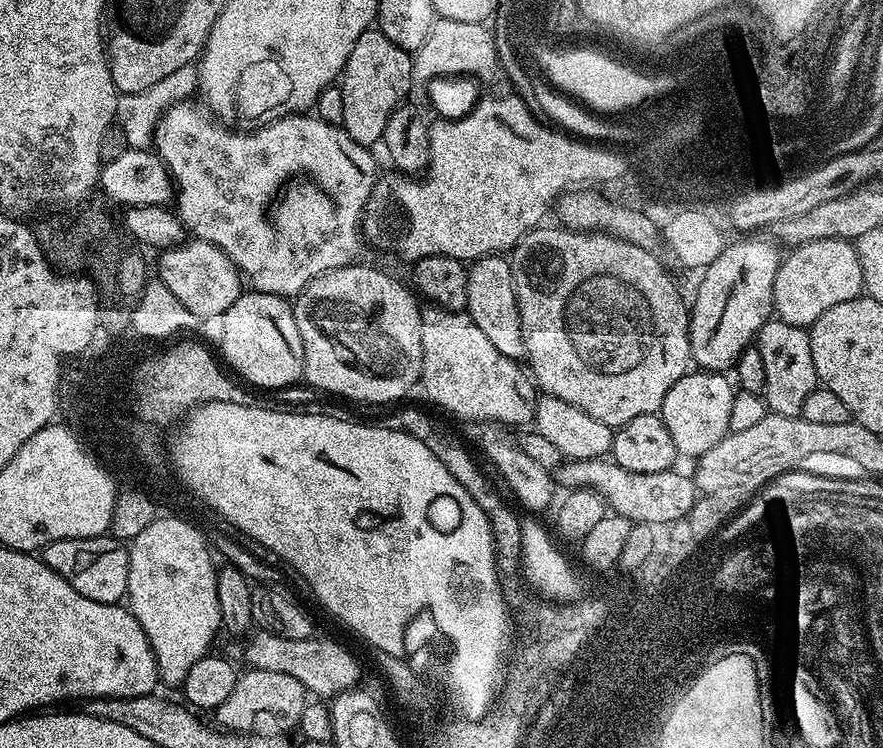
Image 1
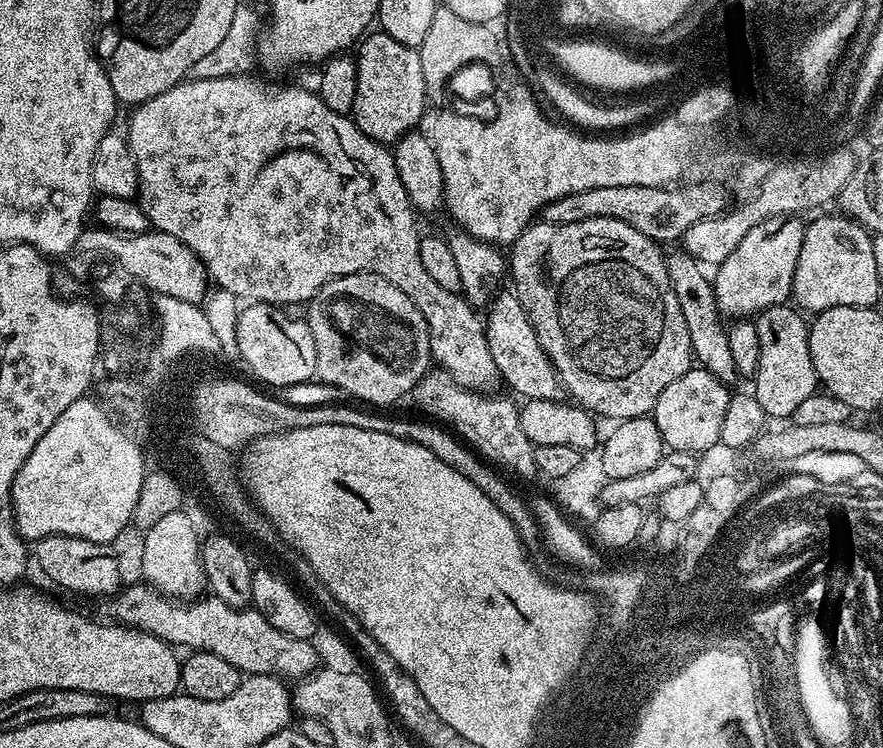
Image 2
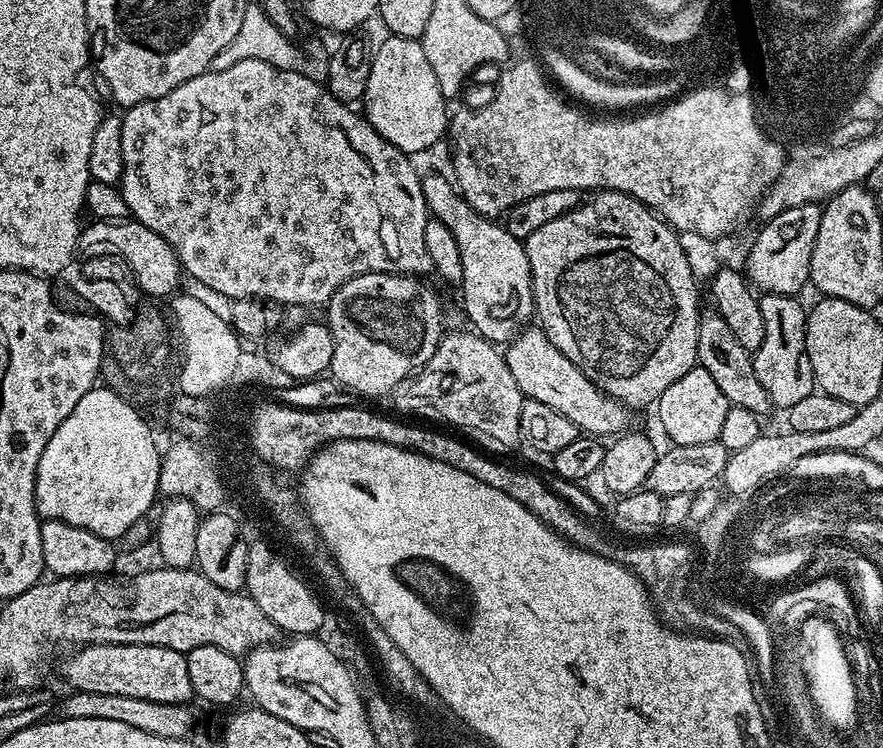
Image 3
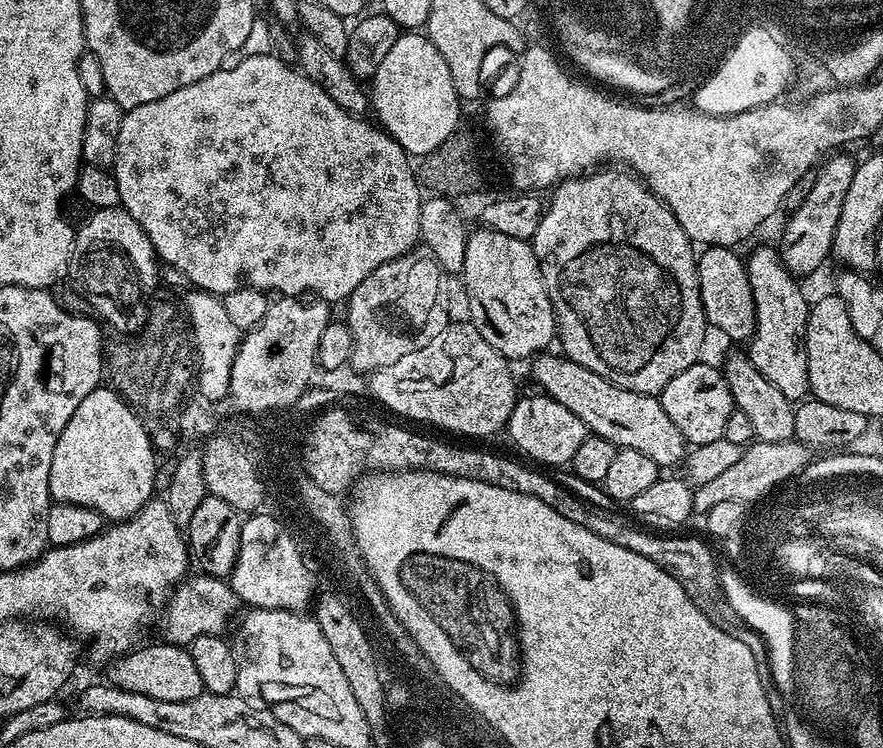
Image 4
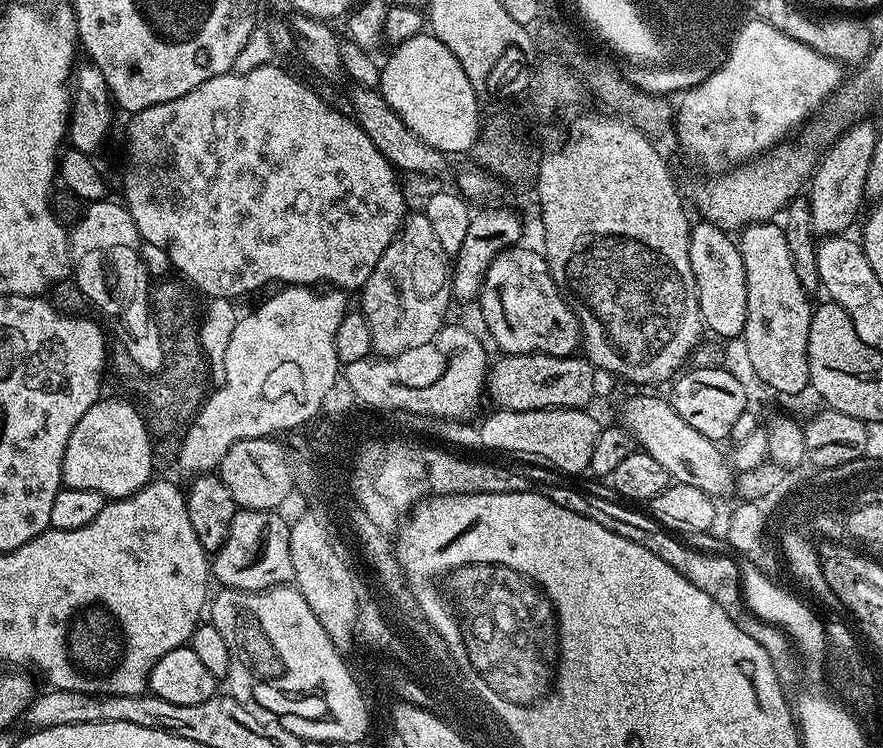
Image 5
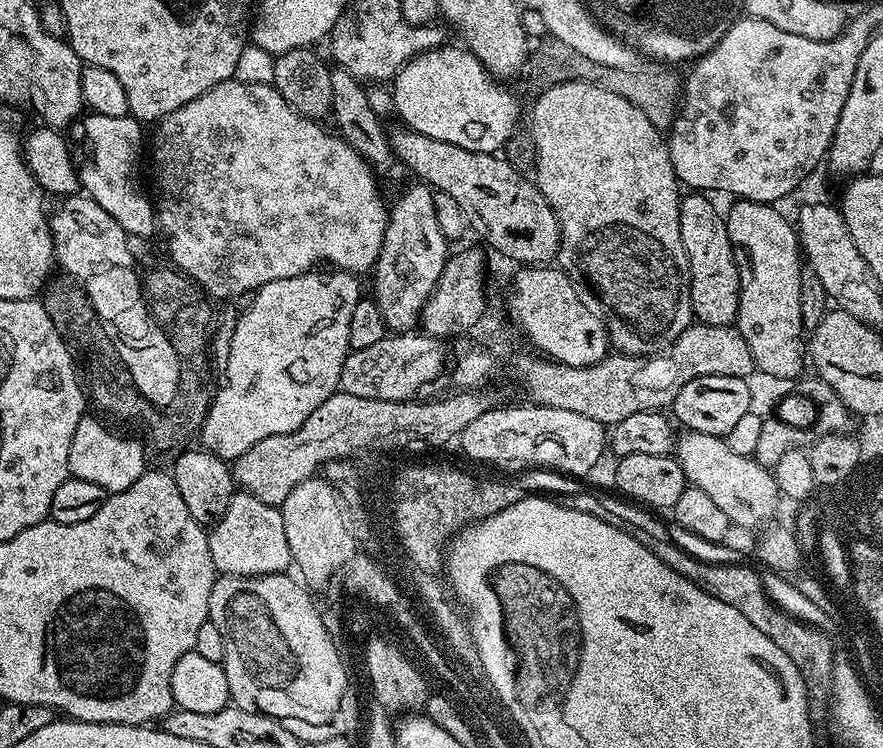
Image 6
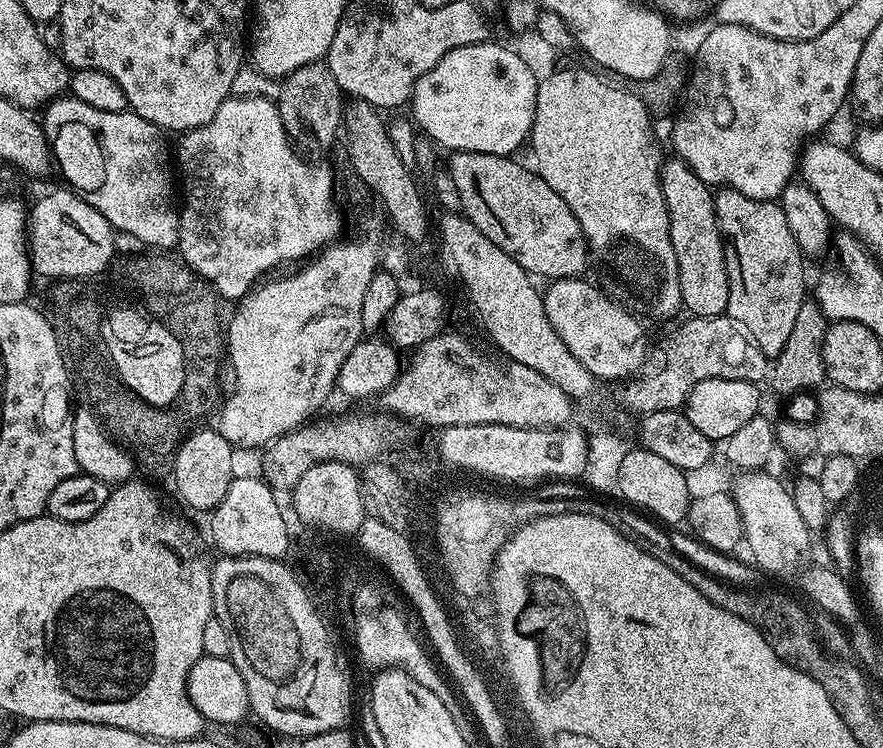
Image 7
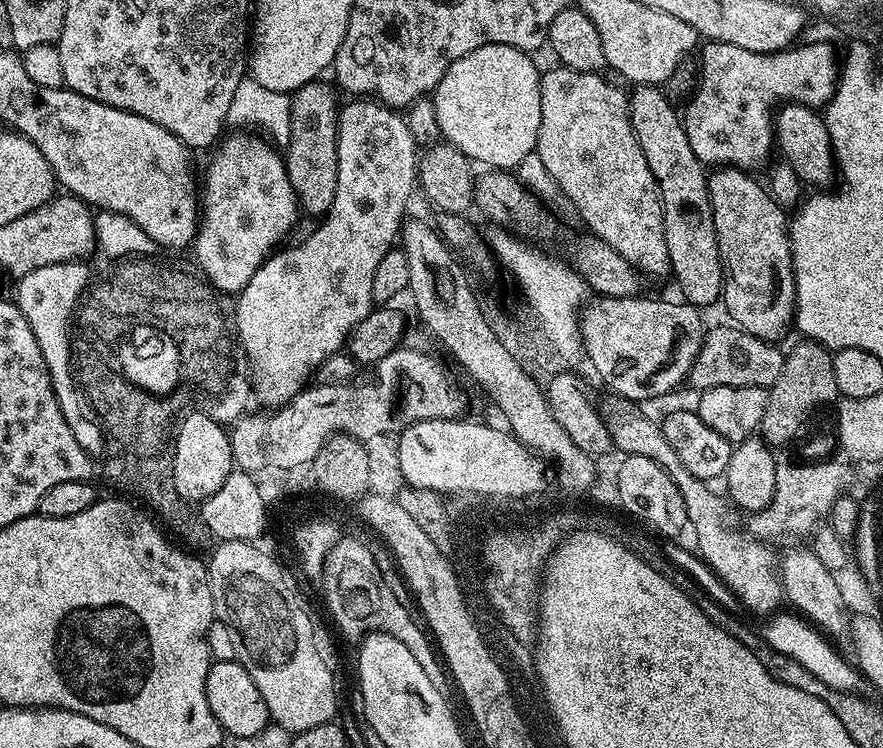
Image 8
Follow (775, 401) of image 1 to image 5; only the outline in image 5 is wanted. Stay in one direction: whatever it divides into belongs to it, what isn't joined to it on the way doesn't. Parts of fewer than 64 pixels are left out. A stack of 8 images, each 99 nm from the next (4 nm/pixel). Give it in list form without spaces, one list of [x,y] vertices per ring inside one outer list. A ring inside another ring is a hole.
[[[753,222],[739,233],[738,243],[740,253],[742,254],[742,266],[746,270],[746,326],[744,327],[742,339],[745,342],[747,353],[750,354],[750,363],[754,366],[755,373],[758,374],[768,390],[781,392],[784,396],[796,396],[803,388],[807,389],[809,387],[810,366],[808,365],[808,339],[810,338],[810,322],[812,321],[812,313],[814,311],[813,301],[808,301],[811,300],[810,293],[804,289],[797,272],[794,271],[794,262],[790,258],[790,246],[786,246],[786,234],[779,223]]]

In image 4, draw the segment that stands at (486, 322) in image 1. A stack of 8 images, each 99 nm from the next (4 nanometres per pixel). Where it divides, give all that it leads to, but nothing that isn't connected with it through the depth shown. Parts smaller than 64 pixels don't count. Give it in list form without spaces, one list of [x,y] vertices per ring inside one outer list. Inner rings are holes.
[[[563,354],[548,355],[537,355],[531,361],[532,376],[540,387],[537,389],[543,395],[554,398],[554,402],[562,402],[566,410],[578,414],[591,435],[606,438],[617,449],[639,450],[646,454],[646,458],[654,458],[654,462],[664,470],[668,470],[671,464],[679,465],[685,459],[684,435],[674,426],[674,422],[670,422],[657,397],[614,386],[606,378],[586,370],[586,366],[578,366],[578,362],[569,360]]]

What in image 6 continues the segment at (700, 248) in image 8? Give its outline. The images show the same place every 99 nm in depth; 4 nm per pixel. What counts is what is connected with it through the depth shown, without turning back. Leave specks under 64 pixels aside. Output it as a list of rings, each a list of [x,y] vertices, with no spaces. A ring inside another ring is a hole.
[[[688,194],[680,202],[682,246],[688,259],[692,315],[699,323],[710,326],[735,325],[738,314],[740,283],[738,266],[730,242],[727,219],[704,194]]]

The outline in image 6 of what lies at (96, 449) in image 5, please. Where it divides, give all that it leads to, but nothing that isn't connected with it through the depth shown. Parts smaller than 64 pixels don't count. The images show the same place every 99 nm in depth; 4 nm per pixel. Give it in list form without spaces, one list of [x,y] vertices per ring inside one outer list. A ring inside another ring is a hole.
[[[85,418],[78,422],[78,430],[74,430],[74,438],[70,442],[68,471],[75,479],[102,486],[105,493],[121,492],[138,482],[138,478],[146,471],[146,449],[139,439],[115,436],[110,429],[99,424],[99,419],[96,420]]]

